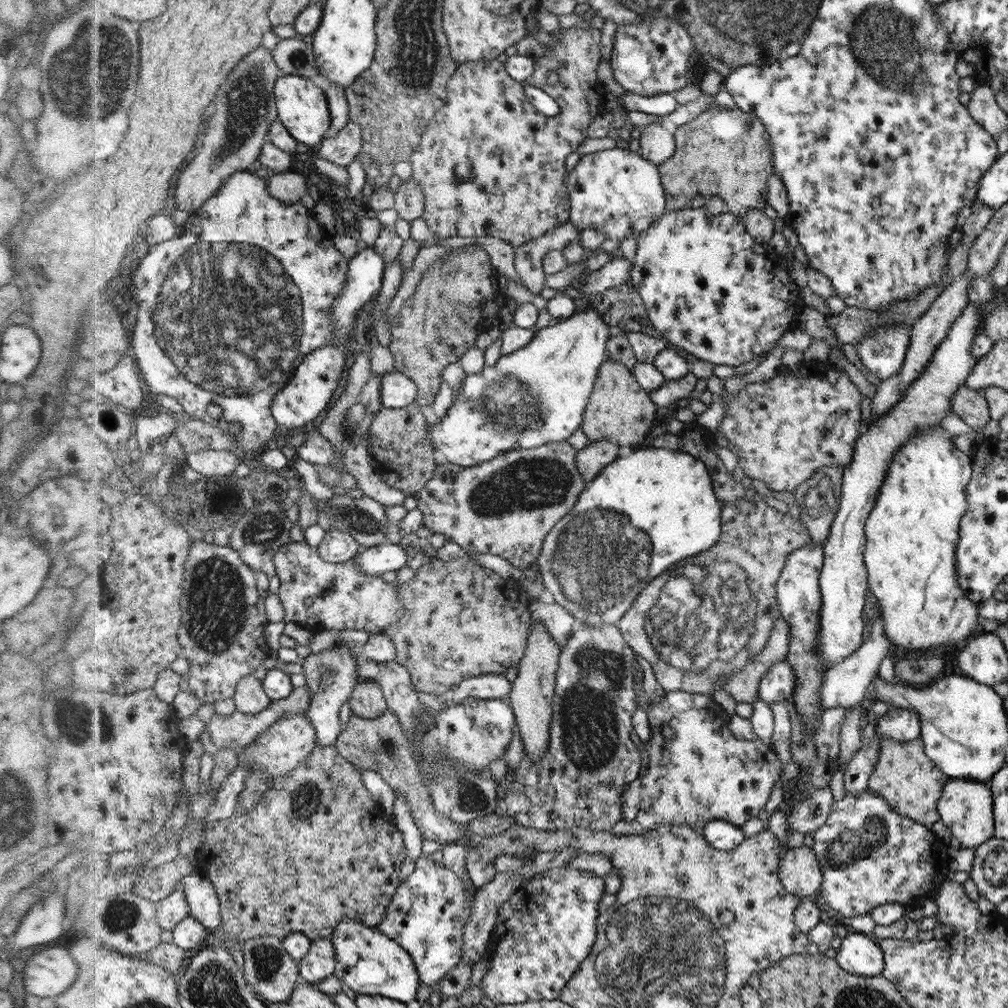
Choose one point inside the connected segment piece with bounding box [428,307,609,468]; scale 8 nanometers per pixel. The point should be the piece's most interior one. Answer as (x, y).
(538, 394)

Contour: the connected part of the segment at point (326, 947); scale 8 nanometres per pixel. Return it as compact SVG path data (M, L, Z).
M332 938L316 939L310 952L300 961L302 979L313 983L324 982L337 974L337 952Z

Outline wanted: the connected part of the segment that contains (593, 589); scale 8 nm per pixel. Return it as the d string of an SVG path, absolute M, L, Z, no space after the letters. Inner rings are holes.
M654 447L632 448L607 464L589 482L590 488L581 492L582 500L577 500L574 510L553 526L554 532L550 532L550 540L544 540L540 558L536 560L545 589L552 594L554 602L565 608L577 623L617 624L657 576L682 560L714 547L721 538L724 505L716 496L712 475L708 472L708 465L688 452Z

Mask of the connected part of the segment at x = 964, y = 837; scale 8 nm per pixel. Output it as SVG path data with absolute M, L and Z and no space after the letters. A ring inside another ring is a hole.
M950 777L940 800L938 811L956 845L964 848L976 848L994 837L996 820L993 816L993 794L989 783Z

